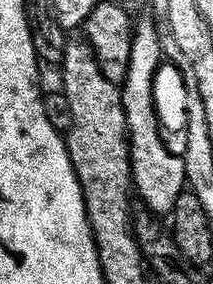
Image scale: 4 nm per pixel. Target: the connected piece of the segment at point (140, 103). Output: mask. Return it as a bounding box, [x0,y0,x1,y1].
[120,17,186,215]

